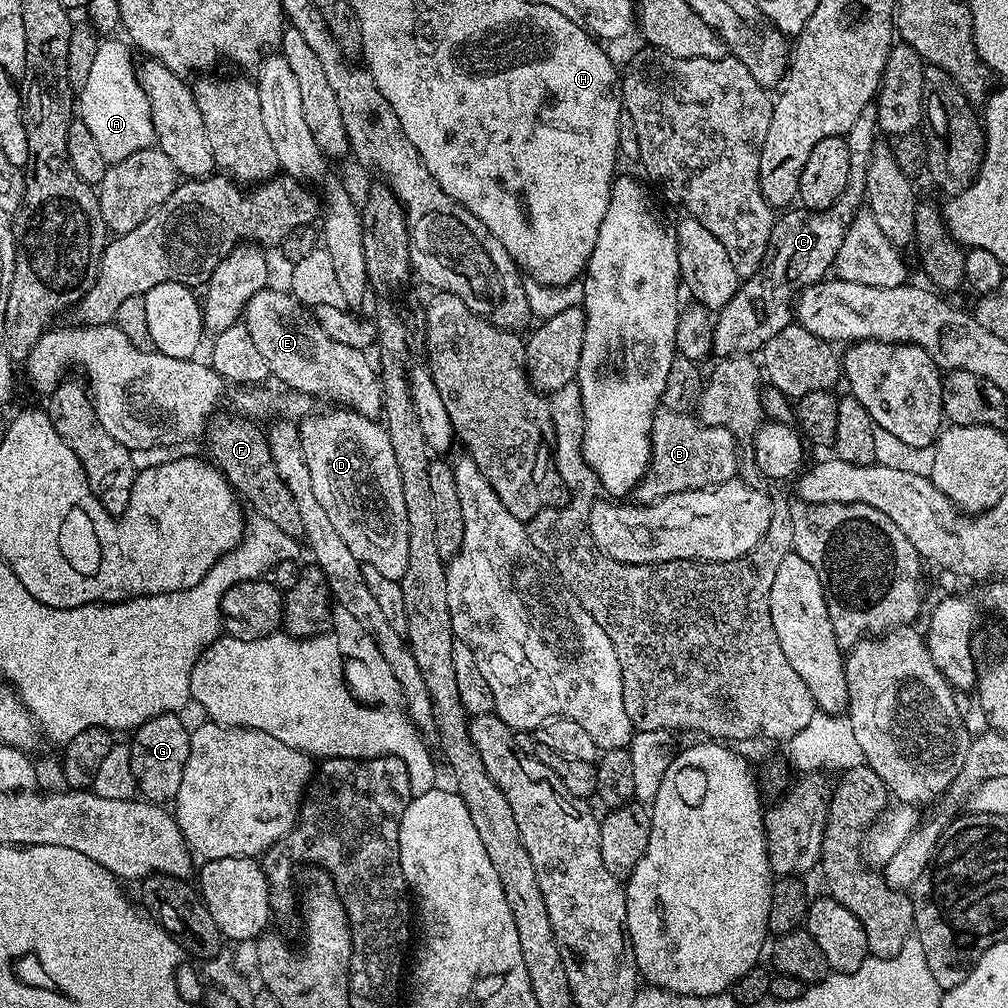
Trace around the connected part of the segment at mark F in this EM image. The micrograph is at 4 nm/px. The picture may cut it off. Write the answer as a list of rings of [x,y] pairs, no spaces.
[[[222,412],[213,413],[208,418],[206,425],[206,440],[210,442],[209,455],[216,464],[217,468],[227,478],[229,484],[237,493],[250,505],[253,506],[254,512],[257,515],[264,516],[274,522],[289,537],[298,540],[303,537],[305,532],[302,526],[302,518],[299,517],[298,506],[295,505],[293,495],[287,489],[285,482],[278,475],[278,470],[271,457],[270,446],[267,438],[267,433],[256,426],[253,419],[239,414],[222,414]]]

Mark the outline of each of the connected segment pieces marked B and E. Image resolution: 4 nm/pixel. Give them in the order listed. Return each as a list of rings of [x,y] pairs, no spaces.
[[[669,408],[657,409],[651,424],[651,462],[649,472],[630,494],[633,503],[638,506],[655,504],[661,498],[690,489],[711,488],[716,484],[733,479],[737,475],[738,450],[735,433],[724,427],[712,427],[704,424],[699,417],[691,413],[672,411]]]
[[[269,286],[263,292],[254,294],[254,298],[250,298],[250,302],[244,305],[242,317],[242,323],[248,328],[259,353],[265,358],[271,375],[277,376],[285,384],[285,389],[305,392],[307,396],[313,398],[325,396],[328,400],[336,400],[332,402],[337,405],[363,416],[379,417],[384,411],[384,390],[380,386],[380,377],[373,361],[371,364],[364,357],[367,355],[363,351],[334,342],[334,339],[322,331],[309,313],[309,317],[304,313],[307,311],[287,291],[275,292],[274,288]]]

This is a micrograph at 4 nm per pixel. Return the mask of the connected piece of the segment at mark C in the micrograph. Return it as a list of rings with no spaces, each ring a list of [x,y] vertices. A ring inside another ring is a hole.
[[[875,103],[868,104],[866,110],[858,114],[844,141],[850,150],[850,178],[844,195],[831,208],[824,208],[821,212],[796,206],[777,219],[766,250],[767,263],[760,269],[758,279],[737,288],[734,298],[730,298],[730,302],[719,309],[717,316],[720,317],[715,317],[712,325],[713,357],[759,353],[770,342],[770,338],[778,334],[778,330],[793,323],[794,294],[809,288],[811,284],[820,283],[829,275],[844,236],[848,233],[848,225],[861,207],[866,182],[870,178],[868,167],[872,165],[872,152],[878,143]]]

